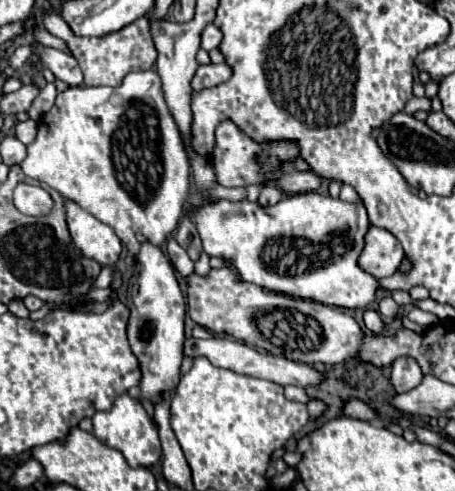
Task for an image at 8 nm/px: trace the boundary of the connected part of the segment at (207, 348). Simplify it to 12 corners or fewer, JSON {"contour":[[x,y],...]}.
{"contour":[[231,338],[185,340],[185,356],[277,382],[319,386],[309,364]]}

